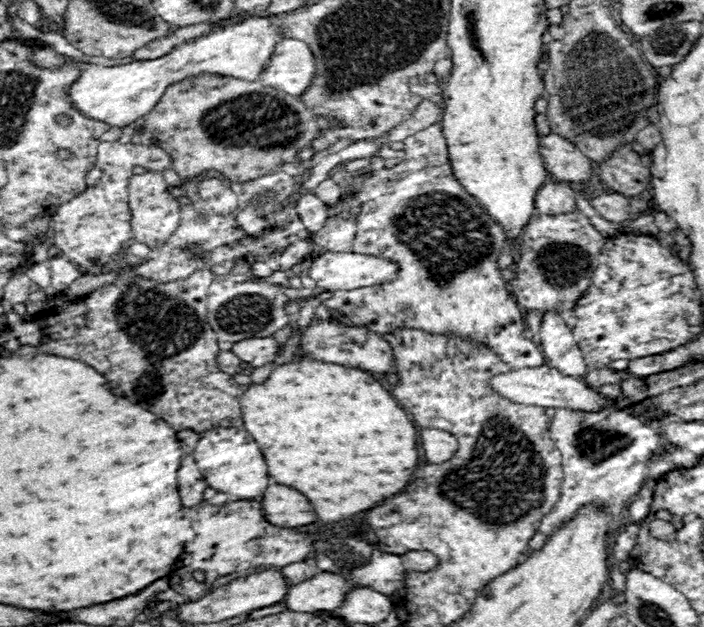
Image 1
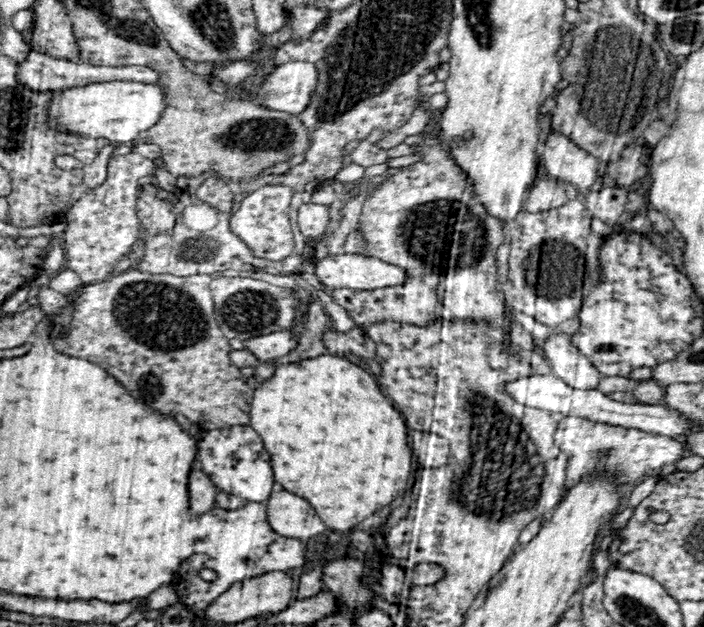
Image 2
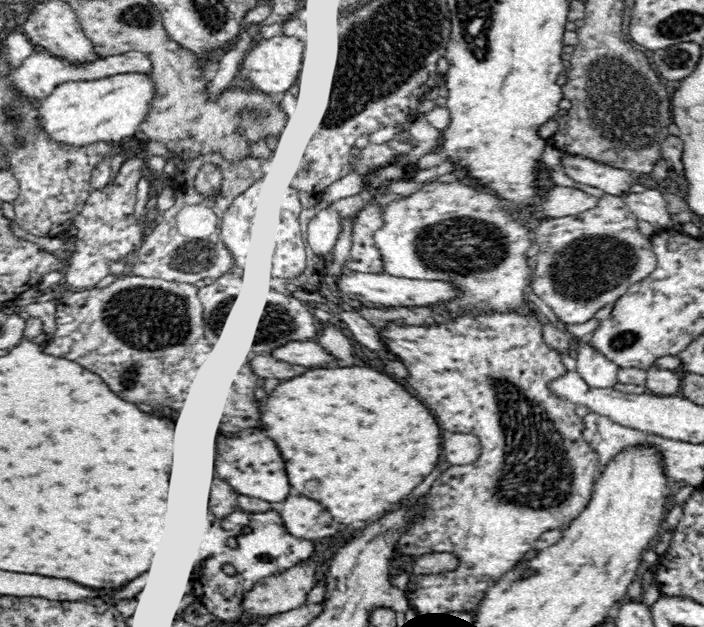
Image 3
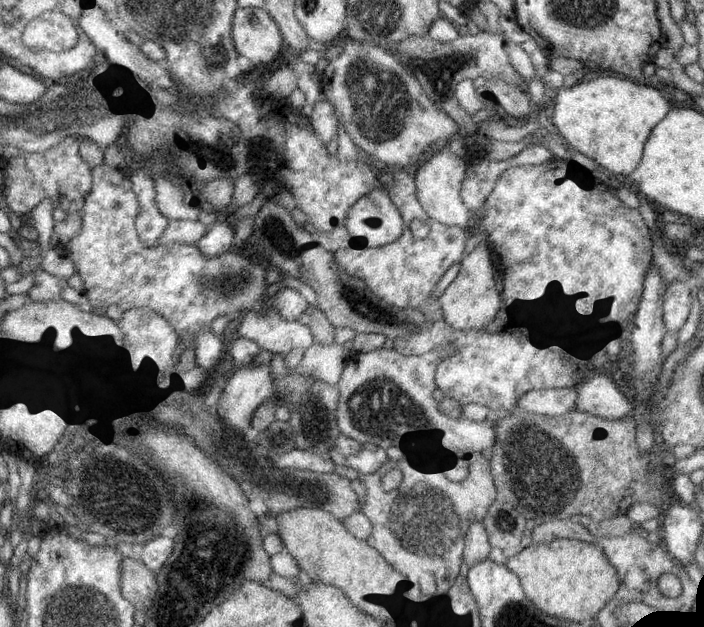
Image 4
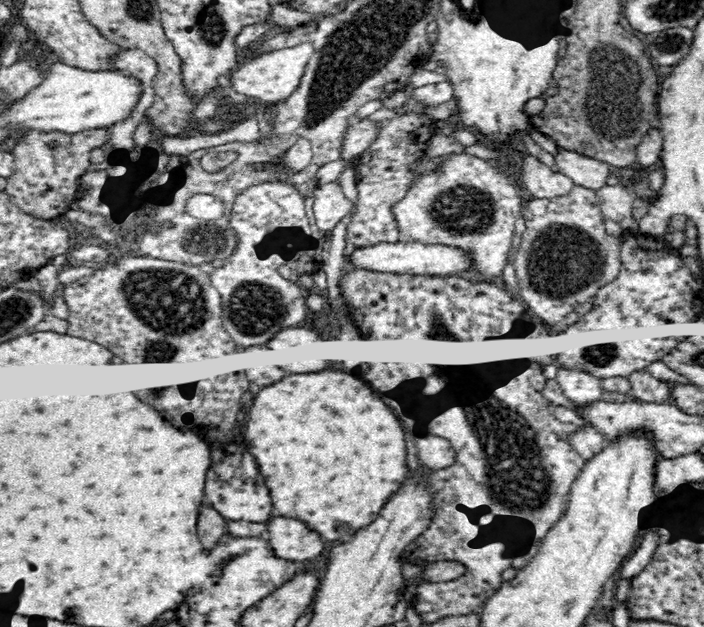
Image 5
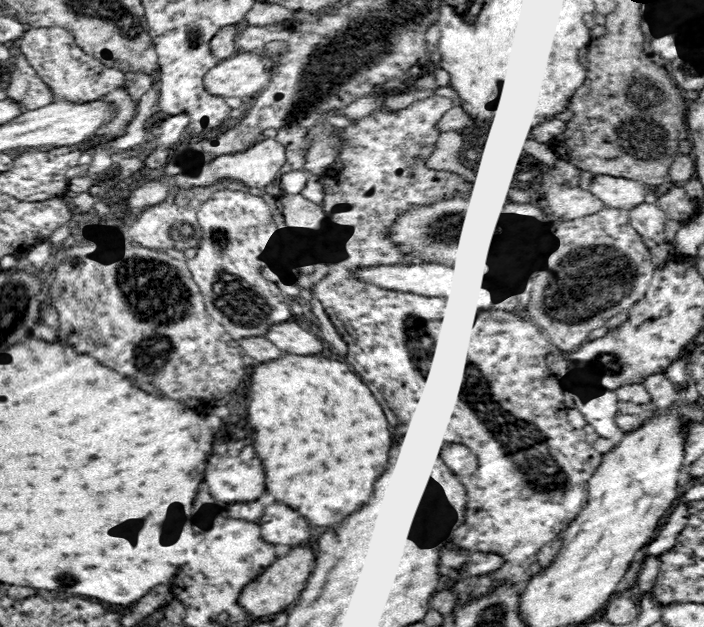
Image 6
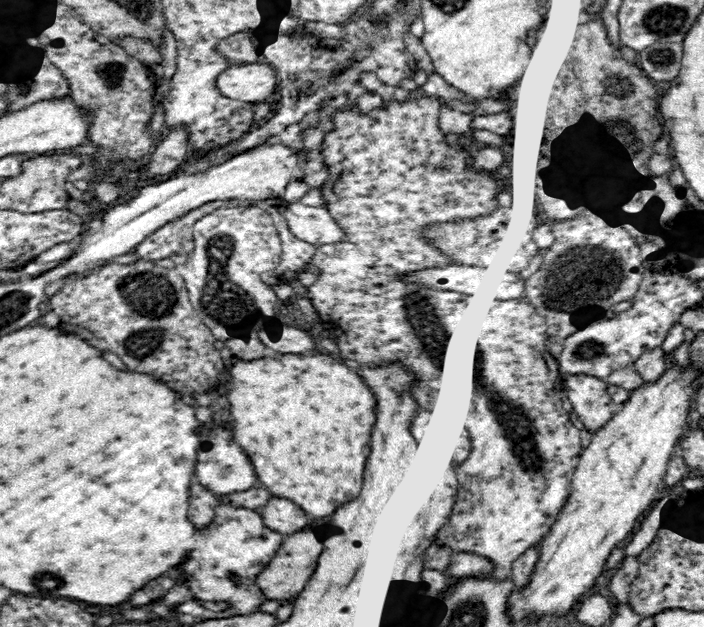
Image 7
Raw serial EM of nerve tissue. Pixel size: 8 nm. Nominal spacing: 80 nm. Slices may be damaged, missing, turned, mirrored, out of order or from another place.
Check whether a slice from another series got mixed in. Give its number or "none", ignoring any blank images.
4

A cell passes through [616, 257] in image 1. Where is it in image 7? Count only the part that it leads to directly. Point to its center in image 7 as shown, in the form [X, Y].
[596, 350]

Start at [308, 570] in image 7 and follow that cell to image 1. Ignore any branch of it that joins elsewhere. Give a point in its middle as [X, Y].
[256, 590]

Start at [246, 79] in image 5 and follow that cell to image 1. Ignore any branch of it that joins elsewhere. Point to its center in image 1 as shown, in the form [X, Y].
[292, 67]

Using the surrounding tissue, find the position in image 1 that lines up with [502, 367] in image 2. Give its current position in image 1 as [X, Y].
[506, 364]

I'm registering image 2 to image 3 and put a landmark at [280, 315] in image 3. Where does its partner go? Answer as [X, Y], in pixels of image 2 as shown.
[268, 304]

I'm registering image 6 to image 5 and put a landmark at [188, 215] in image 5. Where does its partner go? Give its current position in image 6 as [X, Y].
[167, 206]

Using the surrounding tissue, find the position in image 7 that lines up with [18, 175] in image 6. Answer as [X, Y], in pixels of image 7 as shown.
[22, 183]

